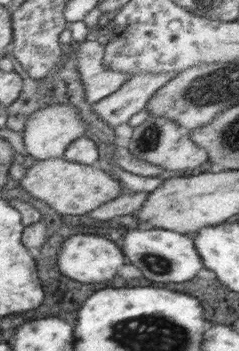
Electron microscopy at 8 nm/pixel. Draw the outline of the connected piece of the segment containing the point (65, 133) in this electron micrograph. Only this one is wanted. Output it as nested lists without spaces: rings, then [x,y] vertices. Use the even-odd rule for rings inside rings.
[[[51,105],[46,109],[35,111],[27,121],[25,129],[22,131],[22,137],[25,142],[25,149],[30,156],[37,160],[52,159],[63,157],[65,151],[76,139],[85,135],[87,123],[83,119],[83,114],[75,105]]]

